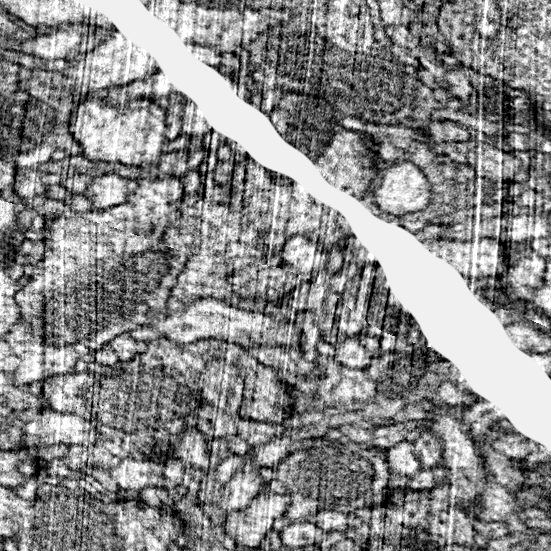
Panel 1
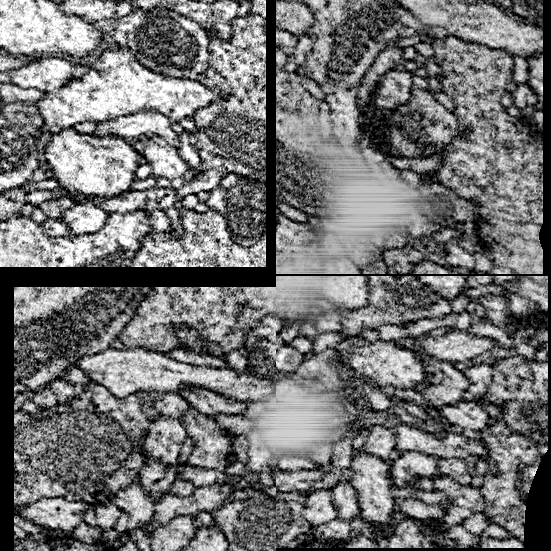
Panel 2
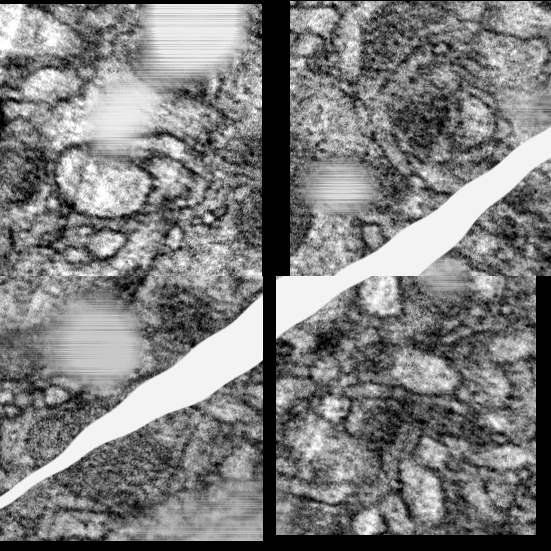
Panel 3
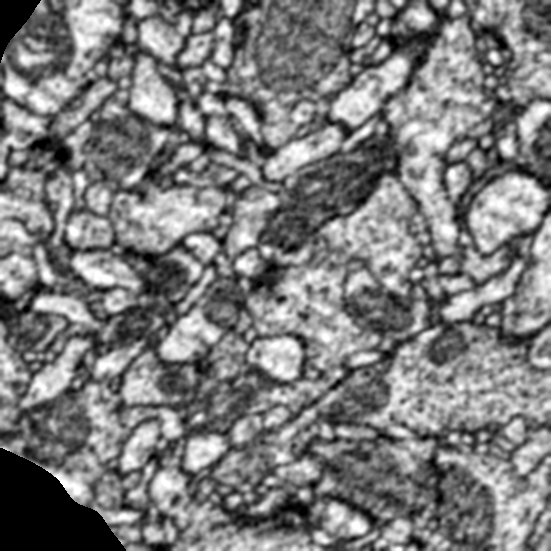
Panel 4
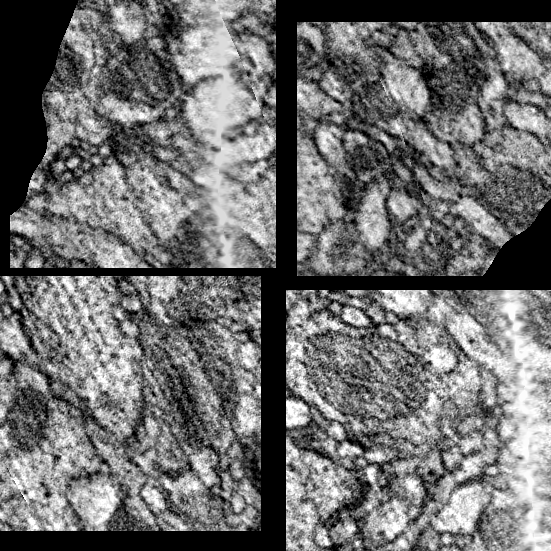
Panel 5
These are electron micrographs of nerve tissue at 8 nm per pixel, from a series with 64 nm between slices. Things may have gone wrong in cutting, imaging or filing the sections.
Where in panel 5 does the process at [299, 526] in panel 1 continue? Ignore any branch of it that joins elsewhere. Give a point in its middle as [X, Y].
[428, 542]

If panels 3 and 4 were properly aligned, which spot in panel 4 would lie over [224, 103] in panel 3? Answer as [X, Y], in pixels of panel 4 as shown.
[508, 356]

